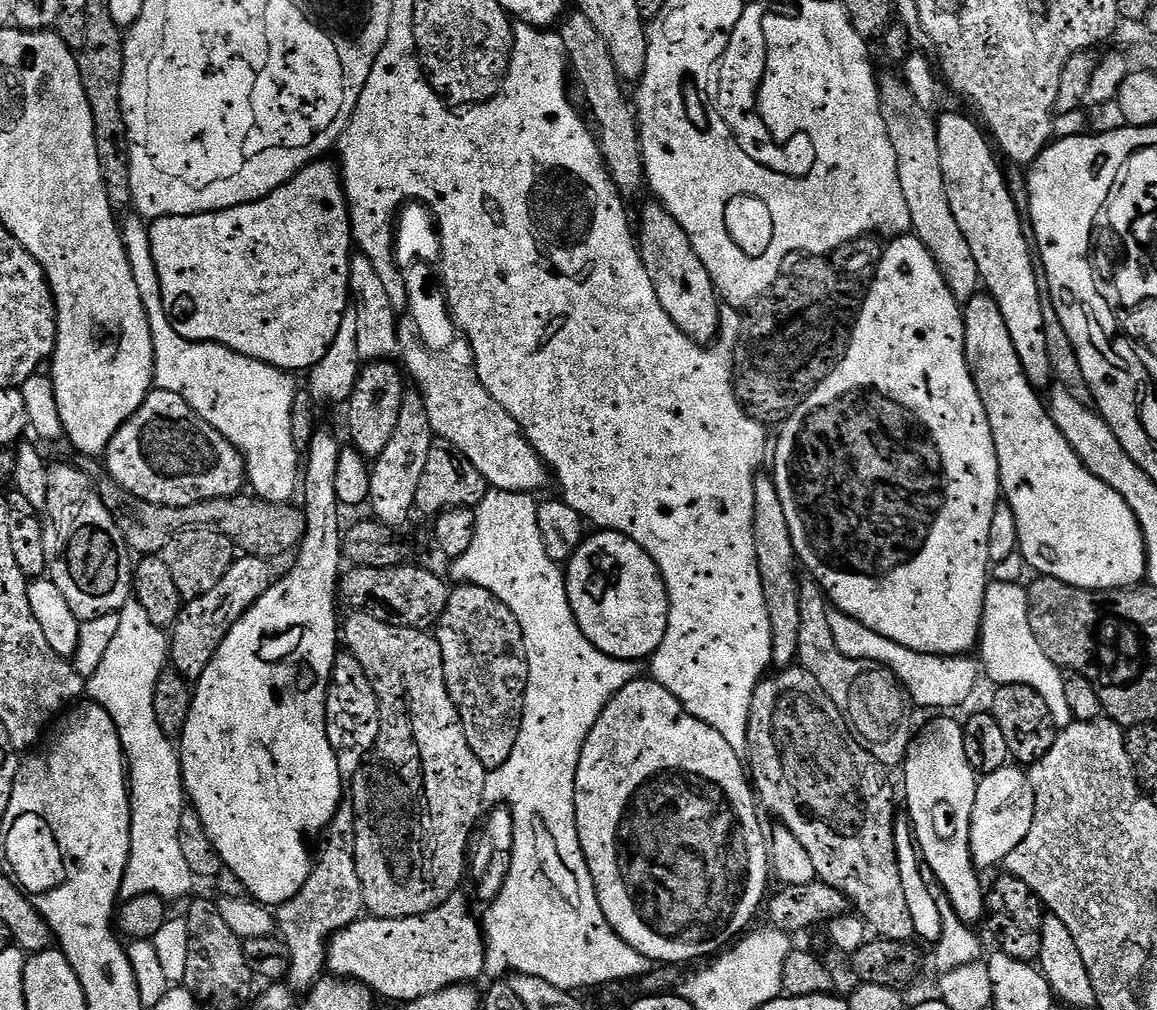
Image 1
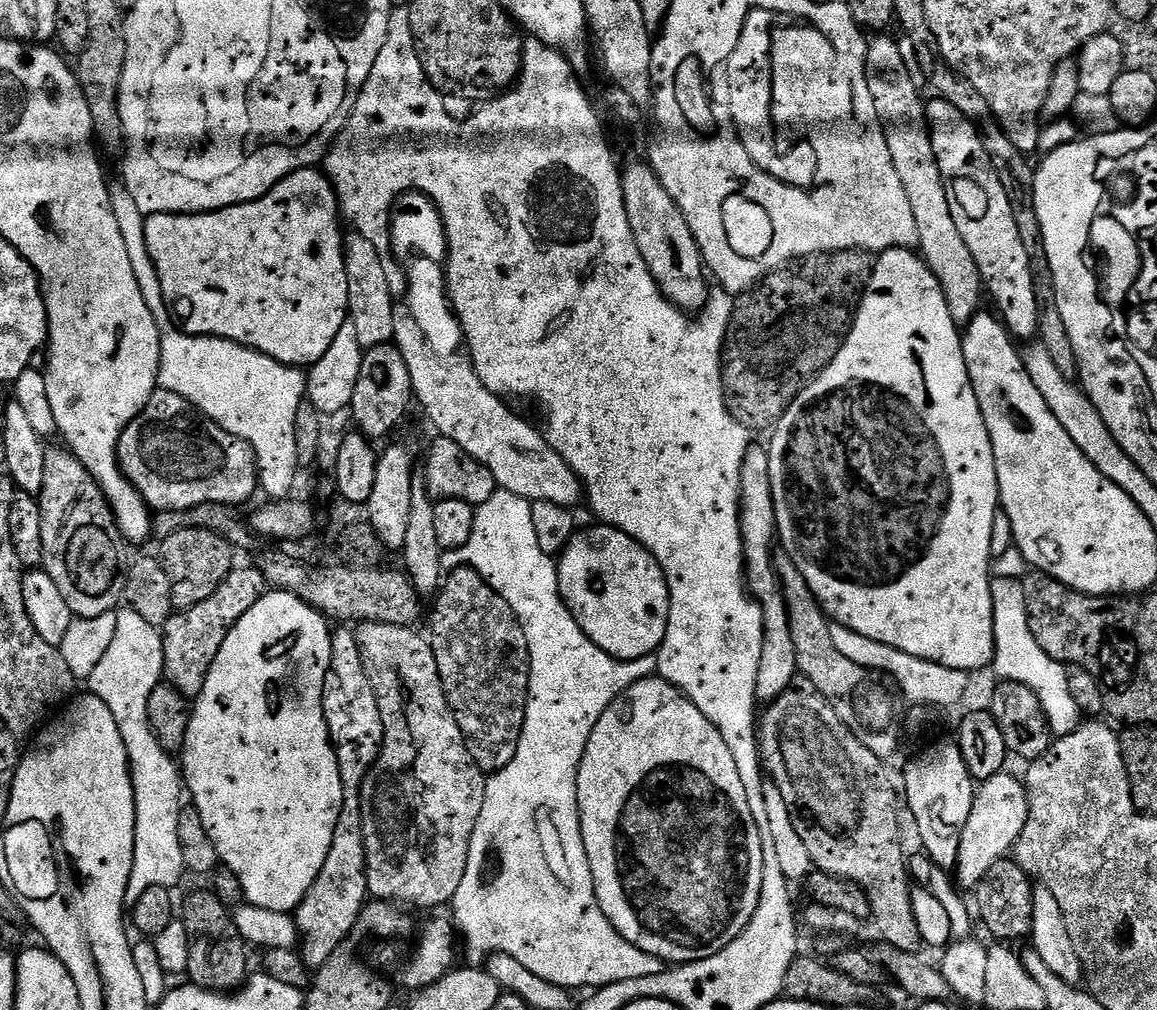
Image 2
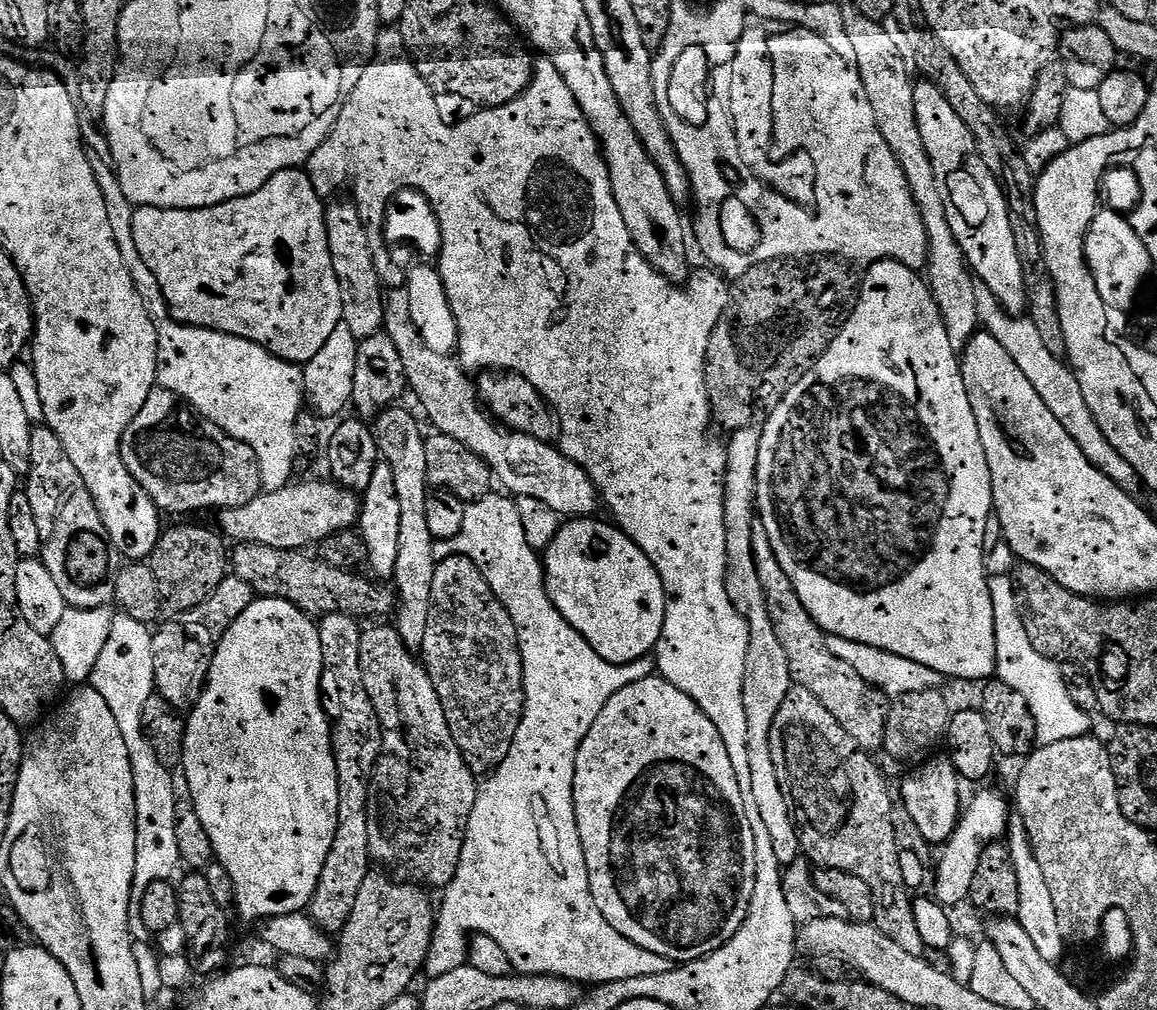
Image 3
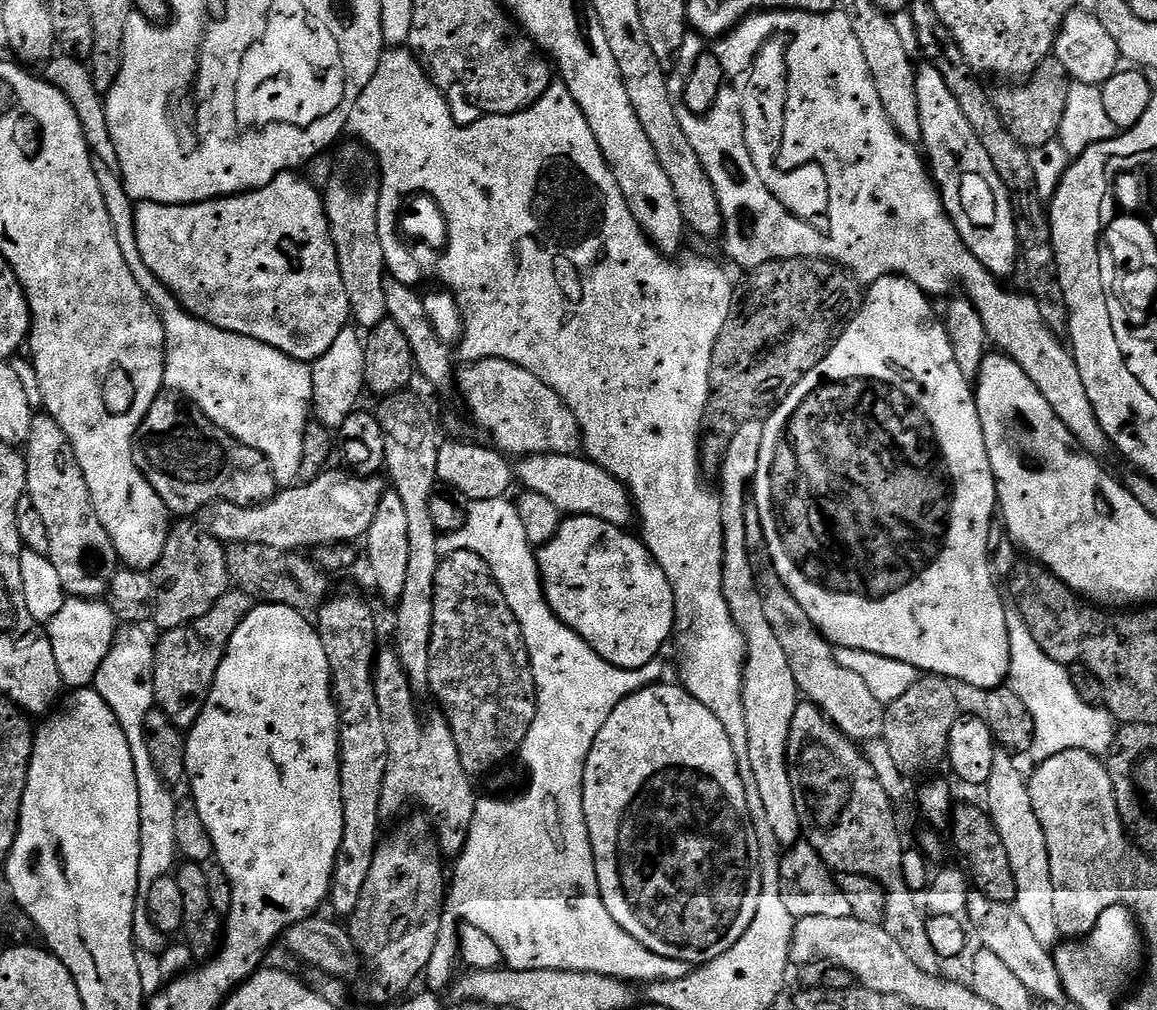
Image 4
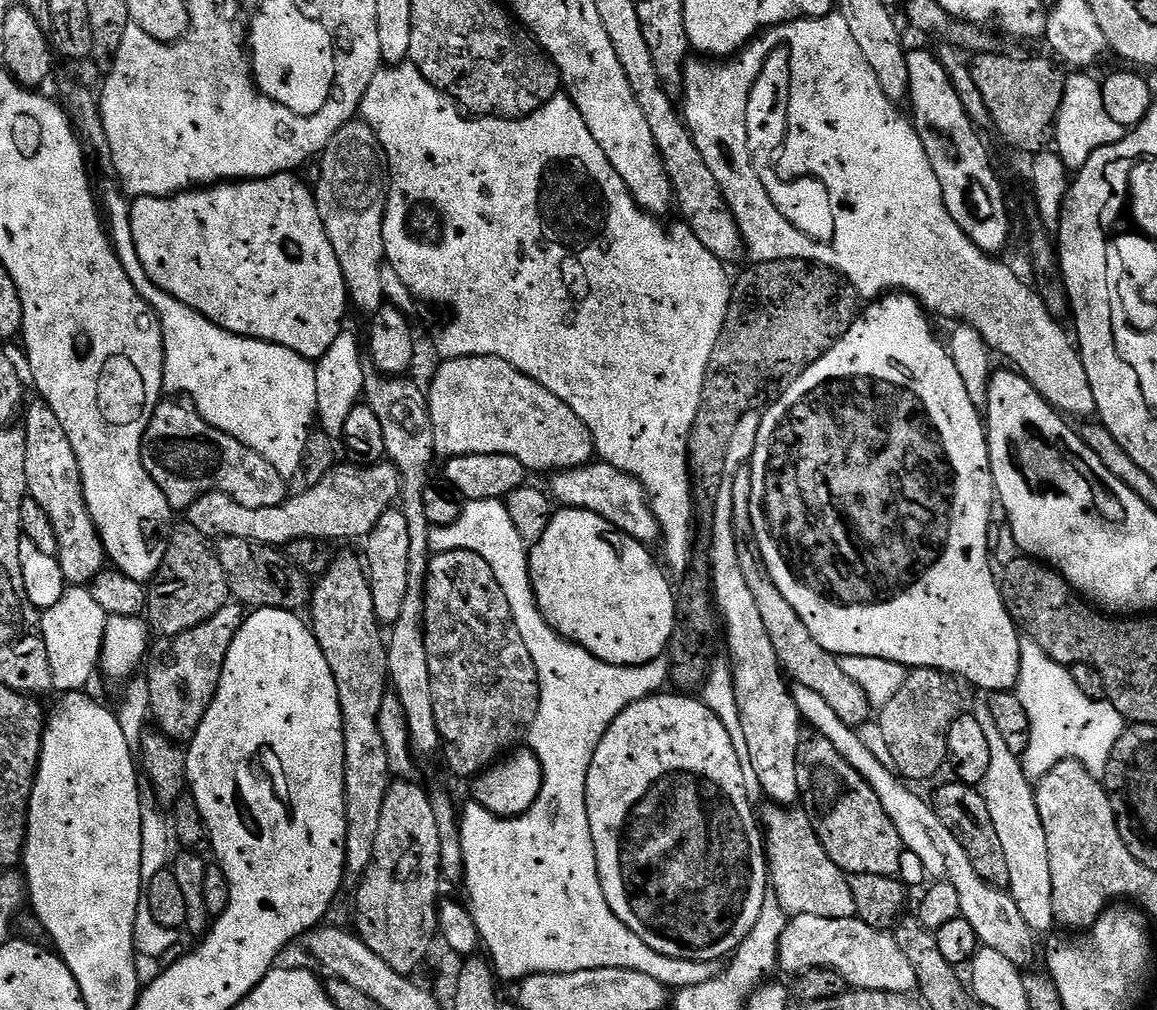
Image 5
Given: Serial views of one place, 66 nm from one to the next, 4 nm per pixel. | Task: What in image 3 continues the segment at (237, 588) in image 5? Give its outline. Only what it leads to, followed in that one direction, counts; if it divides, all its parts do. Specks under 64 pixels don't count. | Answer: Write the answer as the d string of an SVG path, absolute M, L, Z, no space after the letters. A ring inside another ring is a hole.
M236 544L230 556L230 564L235 576L251 585L257 597L296 604L313 618L323 618L335 612L357 618L391 617L397 611L398 596L391 587L388 589L384 584L371 584L366 577L360 576L364 574L357 574L346 568L335 568L319 555L308 555L312 554L294 548Z

